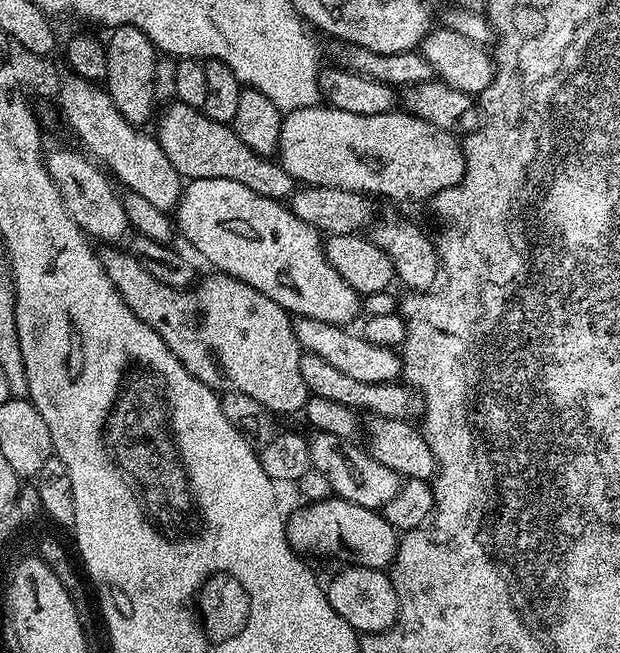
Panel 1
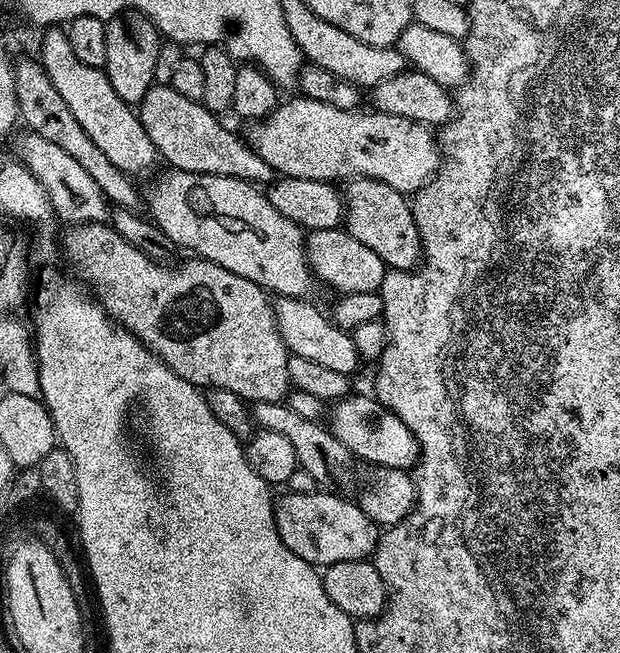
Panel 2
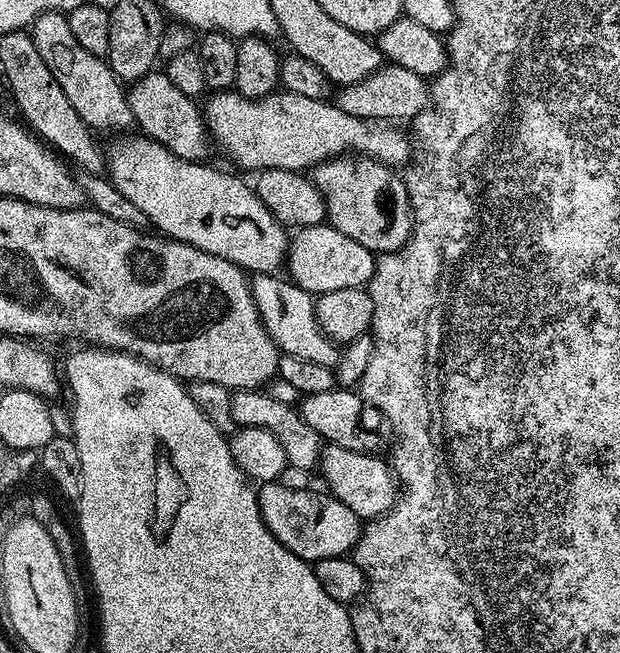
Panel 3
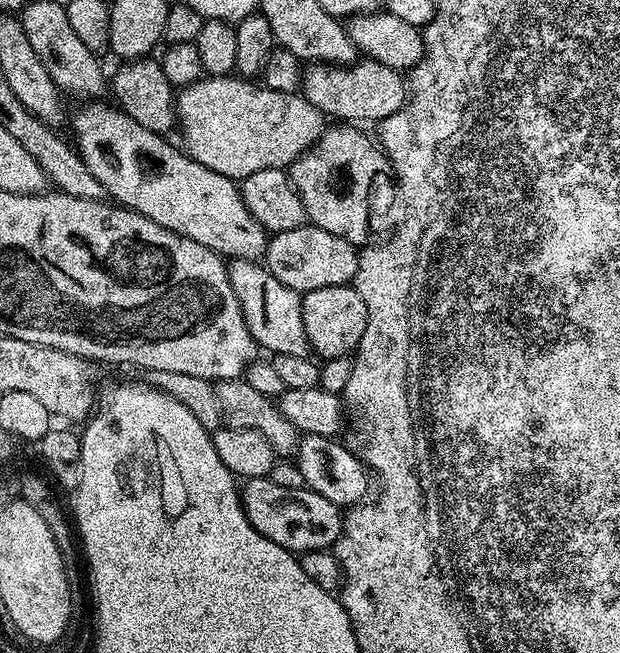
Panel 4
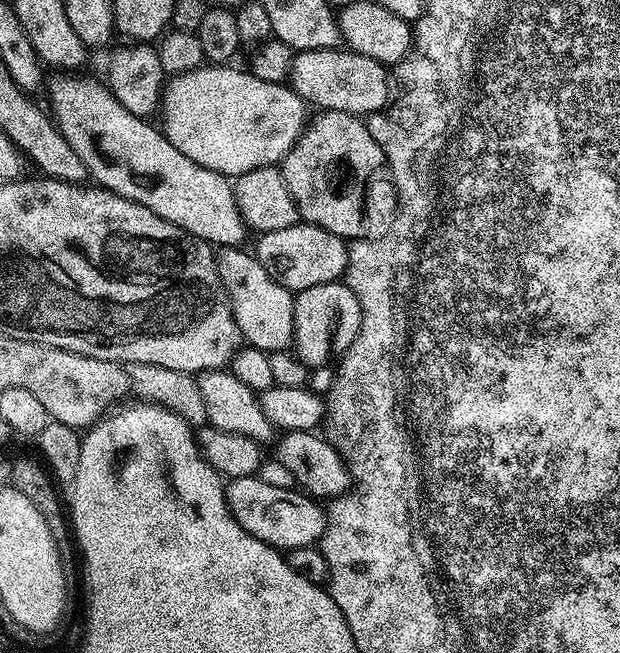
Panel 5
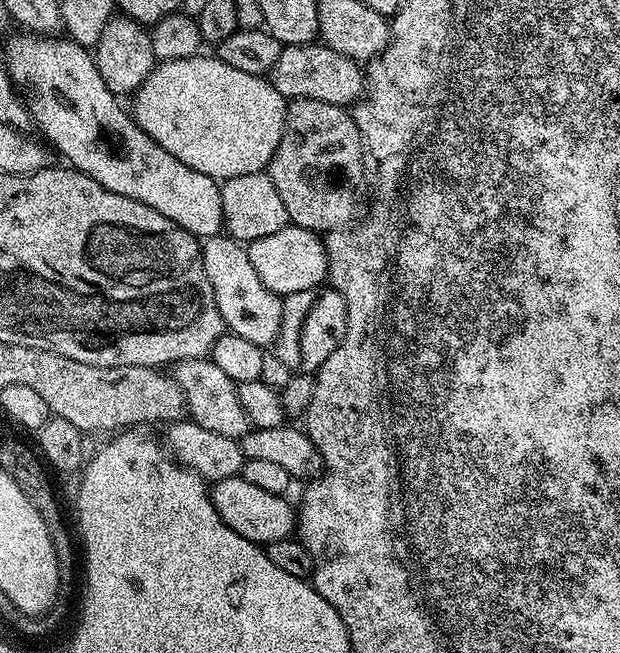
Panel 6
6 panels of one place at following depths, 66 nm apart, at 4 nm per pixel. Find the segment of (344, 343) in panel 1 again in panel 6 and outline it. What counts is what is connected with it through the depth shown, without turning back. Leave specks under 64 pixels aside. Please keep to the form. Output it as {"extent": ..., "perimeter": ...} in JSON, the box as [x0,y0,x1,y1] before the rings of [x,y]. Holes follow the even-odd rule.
{"extent":[200,234,284,346],"perimeter":[[[221,234],[207,237],[200,245],[200,253],[206,278],[214,290],[218,314],[222,314],[224,319],[225,329],[246,338],[246,342],[261,346],[275,345],[276,335],[282,326],[284,302],[276,293],[262,286],[262,278],[258,278],[258,273],[250,262],[247,247],[241,241]]]}

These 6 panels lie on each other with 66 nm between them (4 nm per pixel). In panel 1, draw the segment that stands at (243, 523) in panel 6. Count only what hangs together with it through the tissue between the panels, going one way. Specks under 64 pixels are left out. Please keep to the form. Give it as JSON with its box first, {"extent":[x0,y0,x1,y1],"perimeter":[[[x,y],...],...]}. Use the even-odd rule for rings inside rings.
{"extent":[287,498,398,569],"perimeter":[[[329,498],[326,500],[313,500],[301,503],[301,508],[293,516],[287,517],[288,541],[293,550],[298,554],[309,554],[308,552],[325,552],[328,556],[337,556],[349,565],[357,564],[367,568],[387,569],[396,556],[396,545],[398,543],[398,533],[396,529],[386,522],[386,518],[374,508],[358,506],[354,502],[346,502],[339,498]]]}

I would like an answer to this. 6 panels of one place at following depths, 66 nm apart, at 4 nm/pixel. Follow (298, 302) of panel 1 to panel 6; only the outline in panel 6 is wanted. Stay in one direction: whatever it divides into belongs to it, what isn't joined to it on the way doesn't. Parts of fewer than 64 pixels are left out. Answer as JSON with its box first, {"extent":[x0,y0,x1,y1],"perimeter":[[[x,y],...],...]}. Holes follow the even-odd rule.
{"extent":[3,34,224,238],"perimeter":[[[35,34],[19,35],[10,37],[8,45],[4,48],[3,63],[7,67],[8,76],[15,91],[20,93],[20,99],[28,107],[35,129],[41,132],[39,135],[57,153],[60,151],[68,159],[65,161],[71,167],[78,172],[85,172],[90,178],[94,178],[94,182],[106,186],[106,190],[114,190],[114,194],[134,198],[150,206],[150,210],[166,214],[170,222],[182,226],[182,230],[198,238],[221,235],[224,219],[220,184],[211,180],[206,174],[198,174],[198,170],[190,170],[186,162],[178,162],[174,154],[162,150],[162,146],[158,146],[136,125],[136,121],[126,111],[125,105],[124,108],[120,105],[123,103],[116,93],[110,90],[110,86],[106,86],[106,82],[102,82],[102,74],[98,74],[93,53],[89,49],[67,38]]]}

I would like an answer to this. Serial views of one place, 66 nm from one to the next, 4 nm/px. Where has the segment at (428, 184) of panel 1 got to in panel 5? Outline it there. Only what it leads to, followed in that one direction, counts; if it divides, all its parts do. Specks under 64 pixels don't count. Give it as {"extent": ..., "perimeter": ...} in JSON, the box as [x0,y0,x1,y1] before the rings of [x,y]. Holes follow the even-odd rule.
{"extent":[158,66,306,178],"perimeter":[[[201,66],[189,72],[175,73],[165,83],[158,103],[159,123],[164,137],[198,166],[214,170],[229,178],[246,174],[255,168],[279,165],[285,154],[296,144],[306,123],[304,99],[287,84],[262,82],[243,67]]]}

